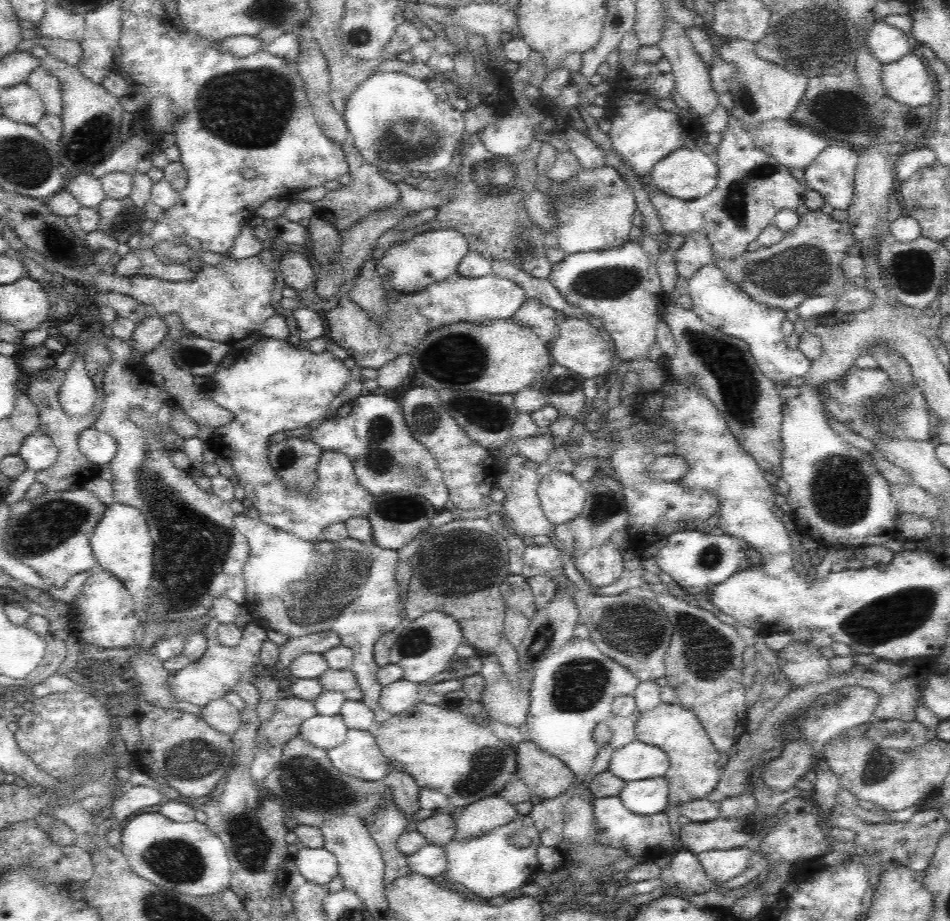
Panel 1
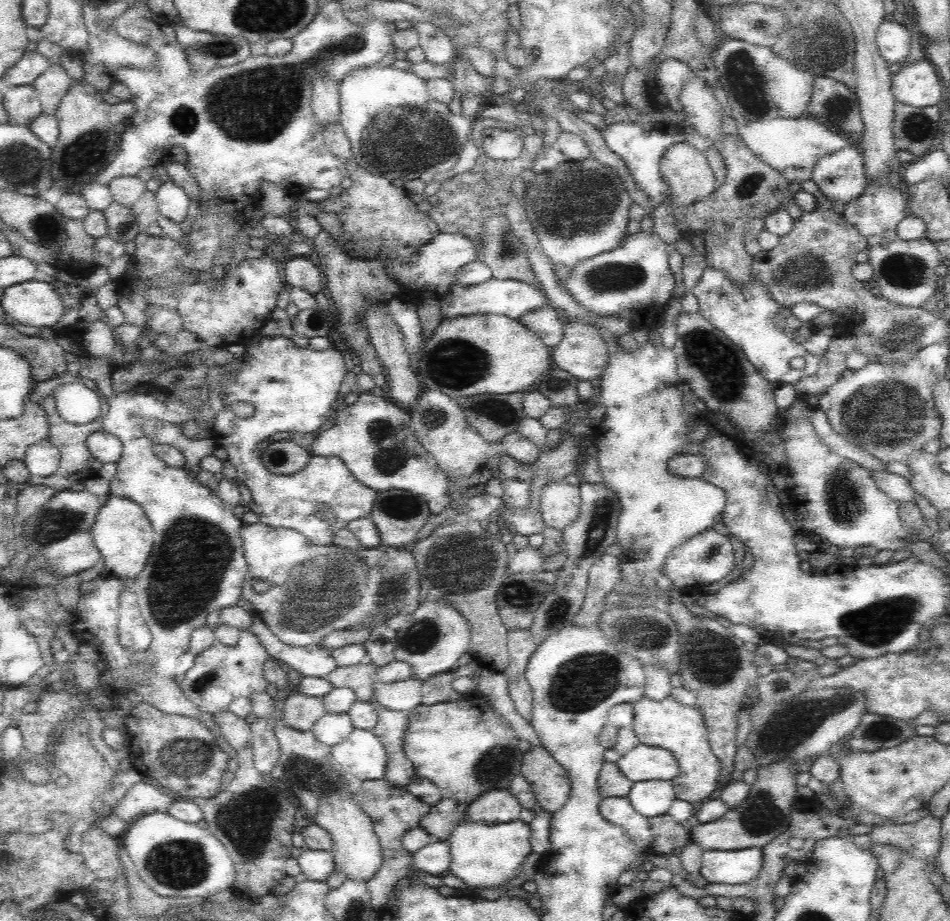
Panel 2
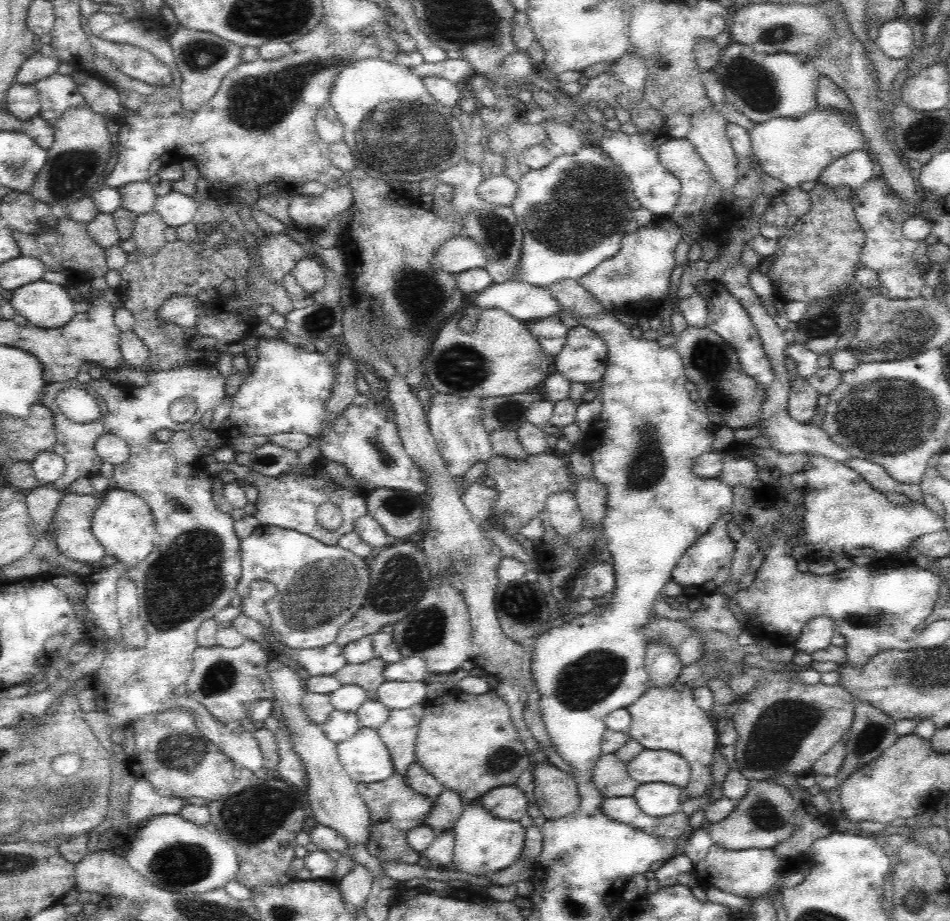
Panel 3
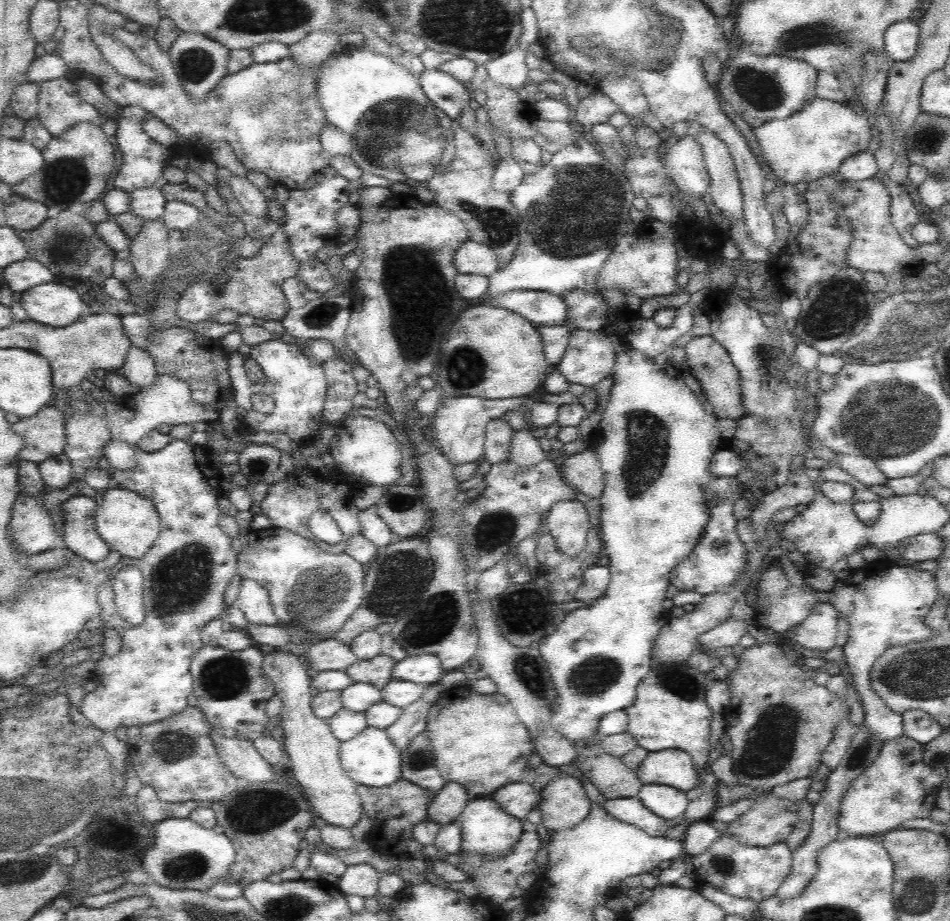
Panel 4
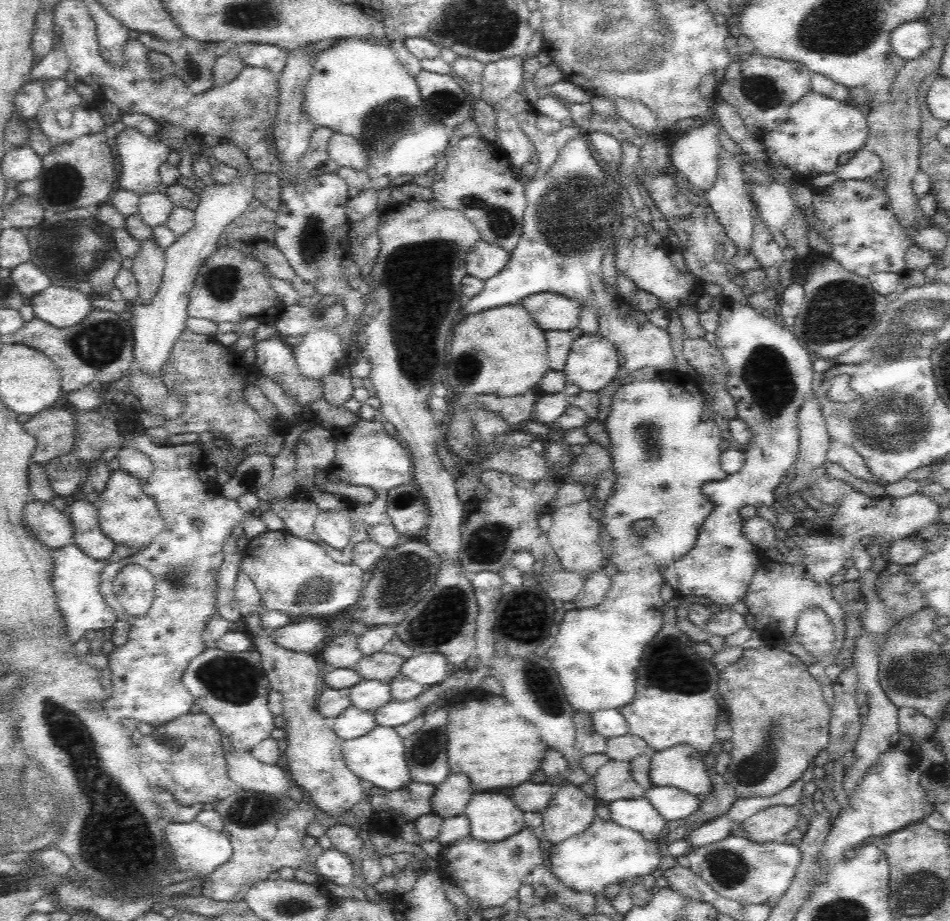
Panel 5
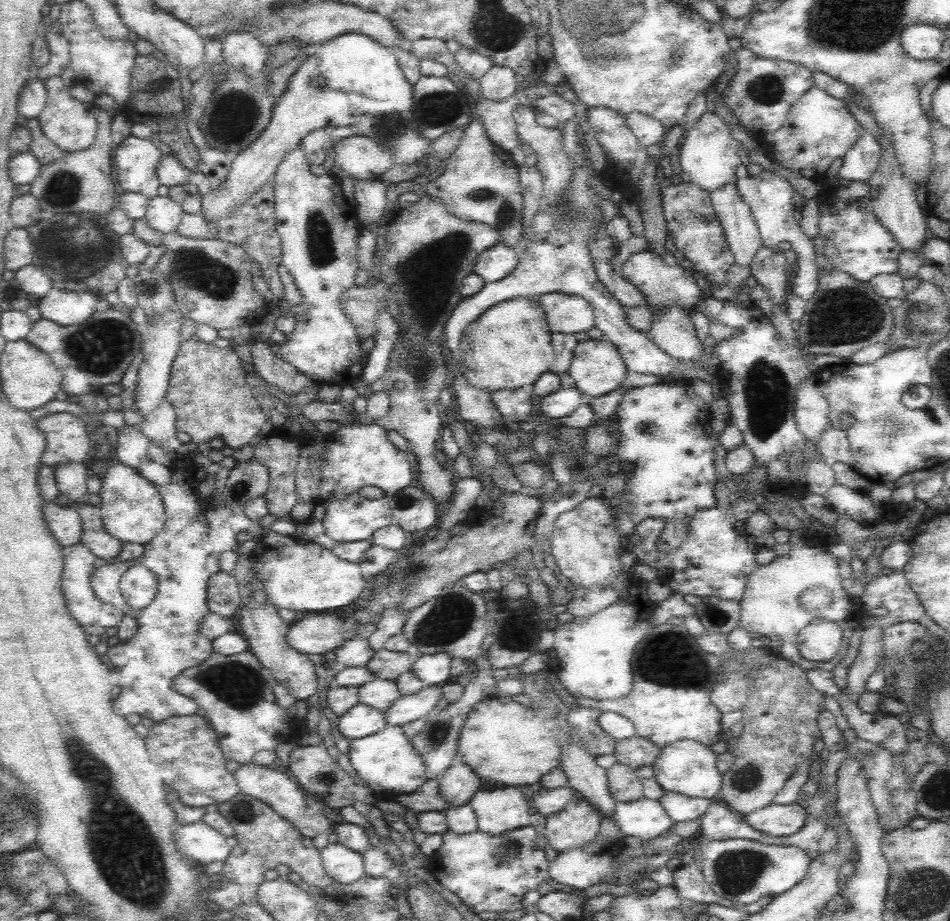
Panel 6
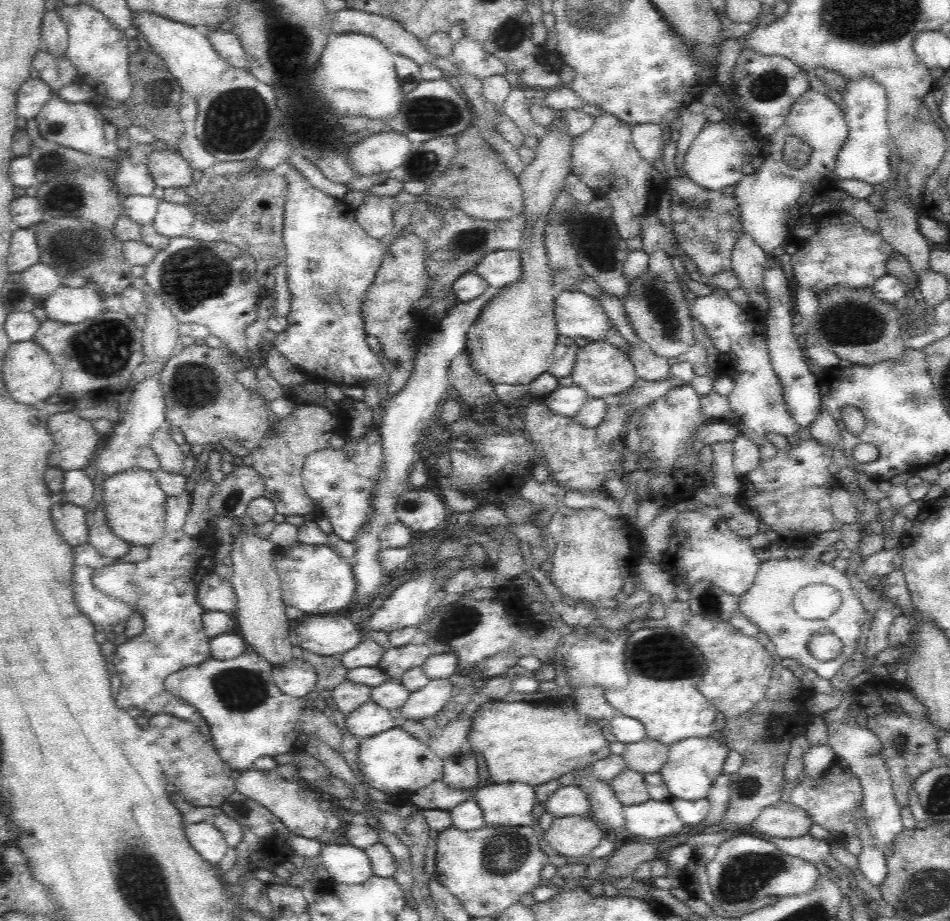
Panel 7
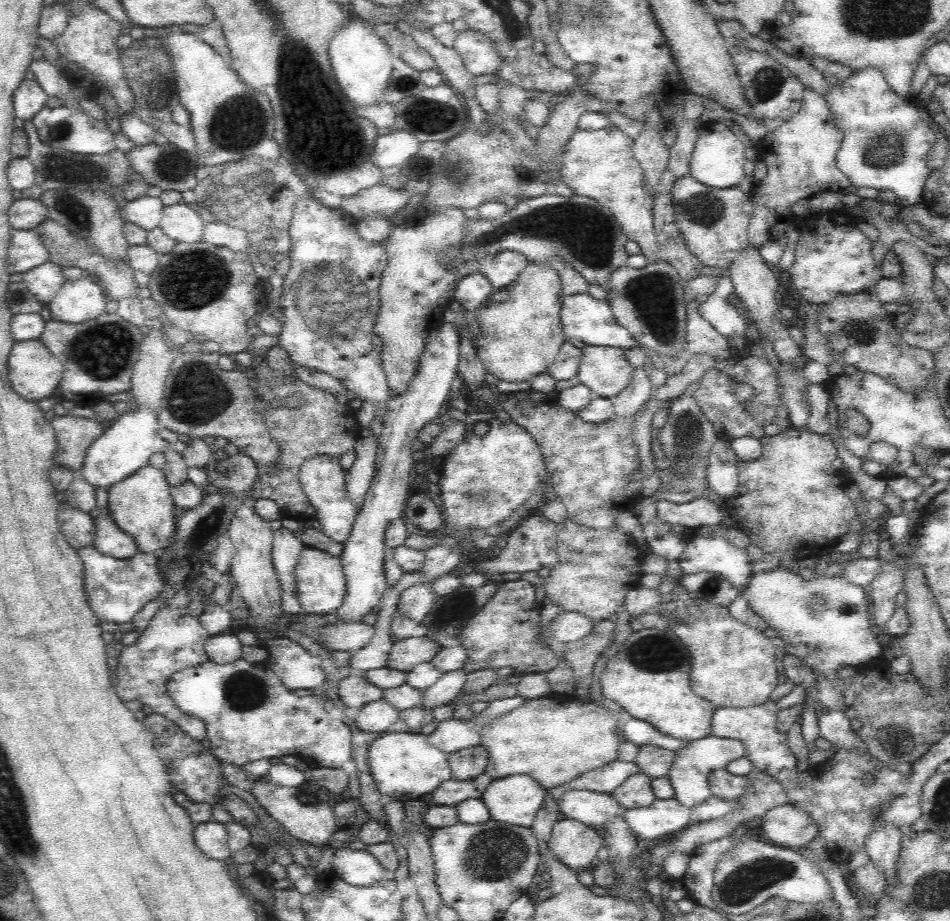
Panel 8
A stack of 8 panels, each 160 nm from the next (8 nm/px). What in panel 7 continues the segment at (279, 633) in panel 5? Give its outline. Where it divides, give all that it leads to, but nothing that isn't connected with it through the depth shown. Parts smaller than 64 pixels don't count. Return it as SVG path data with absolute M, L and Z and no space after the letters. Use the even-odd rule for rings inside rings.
M336 614L308 616L292 633L300 647L322 656L342 655L358 646L364 637L361 626Z

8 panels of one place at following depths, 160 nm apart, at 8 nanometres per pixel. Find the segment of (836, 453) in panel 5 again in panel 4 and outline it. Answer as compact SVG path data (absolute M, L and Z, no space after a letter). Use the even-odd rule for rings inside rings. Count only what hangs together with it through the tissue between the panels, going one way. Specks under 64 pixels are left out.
M837 453L834 462L848 475L866 486L886 485L889 479L878 469L876 462L867 456Z

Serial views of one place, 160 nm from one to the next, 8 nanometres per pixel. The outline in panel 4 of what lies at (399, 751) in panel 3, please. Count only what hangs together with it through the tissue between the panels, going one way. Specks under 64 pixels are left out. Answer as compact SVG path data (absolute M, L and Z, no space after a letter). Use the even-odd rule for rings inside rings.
M438 682L426 687L424 694L416 702L405 706L402 714L398 716L398 720L385 729L388 737L395 742L395 746L401 752L406 752L406 748L413 743L414 737L426 730L426 718L430 707L440 700L440 696L445 690Z

